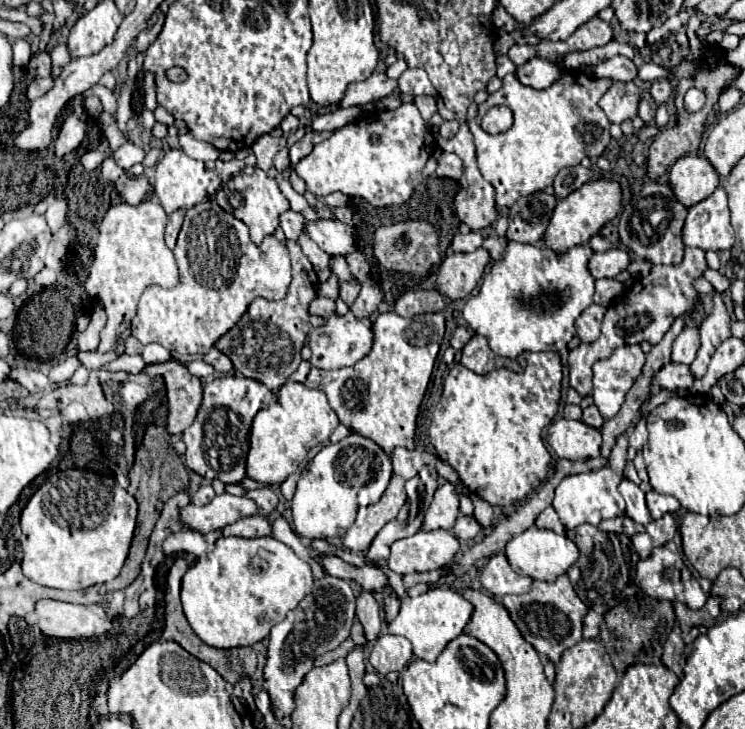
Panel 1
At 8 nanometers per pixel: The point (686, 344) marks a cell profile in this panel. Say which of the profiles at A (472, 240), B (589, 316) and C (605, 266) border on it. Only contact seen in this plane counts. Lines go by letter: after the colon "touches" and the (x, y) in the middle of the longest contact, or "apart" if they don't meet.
A: apart
B: apart
C: apart

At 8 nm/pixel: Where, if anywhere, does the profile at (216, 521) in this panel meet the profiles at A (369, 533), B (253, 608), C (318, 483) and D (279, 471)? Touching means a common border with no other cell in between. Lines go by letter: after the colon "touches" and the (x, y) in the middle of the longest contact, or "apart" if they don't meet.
A: apart
B: touches (198, 531)
C: apart
D: apart

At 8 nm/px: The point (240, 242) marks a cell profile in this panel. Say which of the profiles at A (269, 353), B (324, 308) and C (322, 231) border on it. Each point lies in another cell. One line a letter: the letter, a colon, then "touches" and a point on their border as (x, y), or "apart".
A: touches (264, 297)
B: apart
C: apart

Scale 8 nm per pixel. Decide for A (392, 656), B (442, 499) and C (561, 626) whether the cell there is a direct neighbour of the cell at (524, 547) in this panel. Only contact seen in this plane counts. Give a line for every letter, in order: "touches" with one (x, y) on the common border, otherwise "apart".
A: apart
B: apart
C: touches (551, 580)

